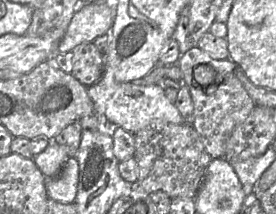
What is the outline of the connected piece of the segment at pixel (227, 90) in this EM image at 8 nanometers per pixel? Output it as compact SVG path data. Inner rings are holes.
M197 46L190 48L181 55L176 65L182 73L183 83L189 88L193 101L193 128L200 136L212 159L224 158L228 138L233 130L247 119L256 106L237 77L237 65L230 58L225 60L213 59ZM201 64L210 64L217 72L215 82L206 87L197 84L194 78L194 70Z

